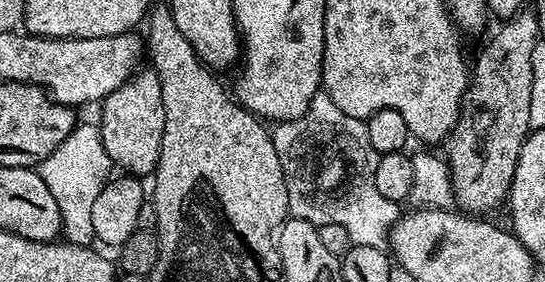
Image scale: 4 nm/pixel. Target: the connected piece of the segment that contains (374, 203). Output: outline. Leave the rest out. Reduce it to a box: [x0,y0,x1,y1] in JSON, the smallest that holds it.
[271,90,401,249]

